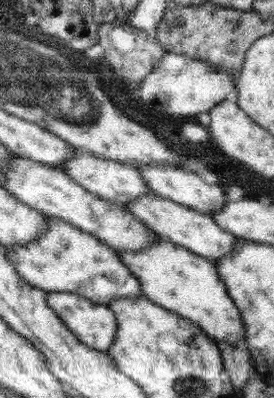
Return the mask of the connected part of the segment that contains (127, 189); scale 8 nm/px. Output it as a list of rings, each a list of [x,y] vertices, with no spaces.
[[[84,148],[75,152],[70,159],[66,159],[66,165],[64,165],[63,169],[74,182],[80,183],[89,193],[96,194],[98,197],[123,206],[124,203],[136,201],[142,195],[153,195],[151,189],[147,188],[140,172],[133,164],[94,157]]]

